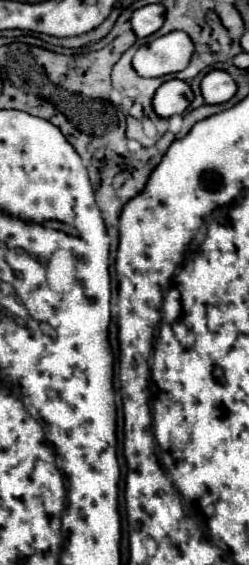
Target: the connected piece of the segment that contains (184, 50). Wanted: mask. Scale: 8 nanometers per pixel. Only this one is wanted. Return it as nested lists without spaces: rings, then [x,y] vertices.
[[[170,32],[144,44],[132,58],[134,70],[144,78],[166,76],[188,66],[194,54],[194,44],[184,32]]]

